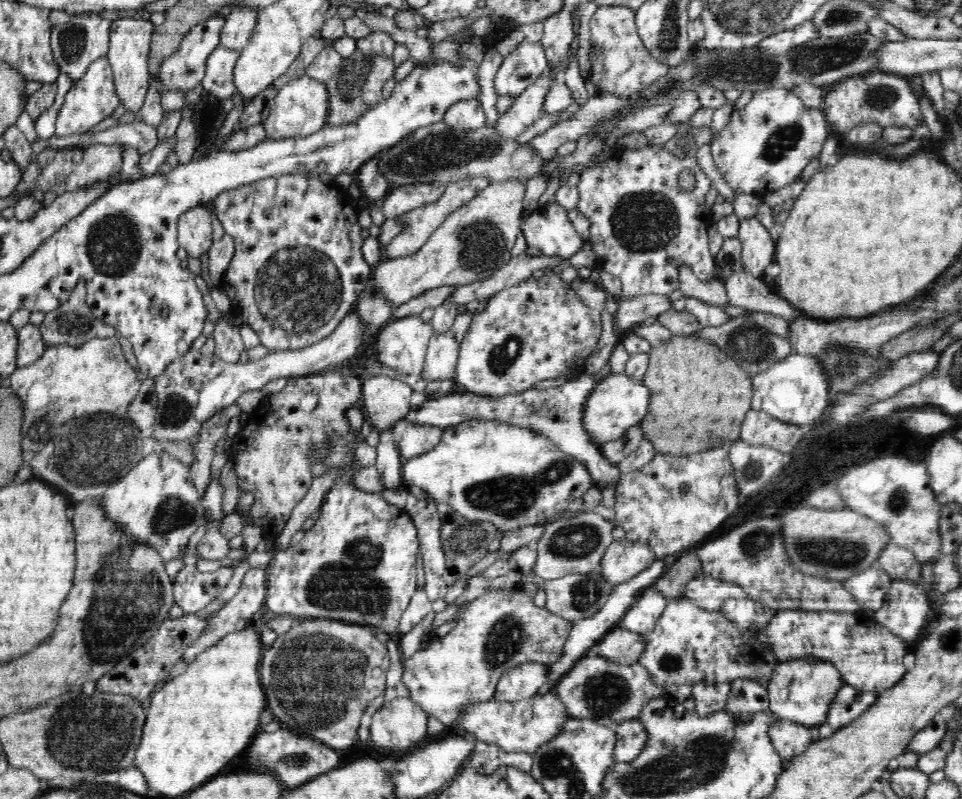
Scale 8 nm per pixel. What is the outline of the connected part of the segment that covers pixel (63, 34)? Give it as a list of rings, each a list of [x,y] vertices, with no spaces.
[[[83,14],[73,15],[73,18],[65,27],[51,32],[53,59],[57,62],[61,72],[70,77],[72,84],[84,77],[88,66],[94,60],[107,56],[111,26],[111,22],[102,19],[100,16]]]

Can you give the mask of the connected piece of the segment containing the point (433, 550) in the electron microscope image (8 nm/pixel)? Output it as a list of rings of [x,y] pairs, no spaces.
[[[414,494],[408,495],[403,509],[417,527],[419,552],[424,563],[424,589],[432,602],[444,599],[447,582],[443,573],[447,561],[445,560],[442,543],[440,542],[440,517],[437,511],[437,502],[426,498],[418,499]]]

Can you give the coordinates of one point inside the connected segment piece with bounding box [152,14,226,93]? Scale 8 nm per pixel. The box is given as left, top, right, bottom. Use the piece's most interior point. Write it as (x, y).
(184, 69)

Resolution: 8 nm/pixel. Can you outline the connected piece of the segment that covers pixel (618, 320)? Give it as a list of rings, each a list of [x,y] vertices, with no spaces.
[[[644,295],[639,297],[617,298],[618,310],[613,316],[616,326],[624,334],[635,328],[644,320],[657,317],[659,314],[673,308],[668,295]]]

